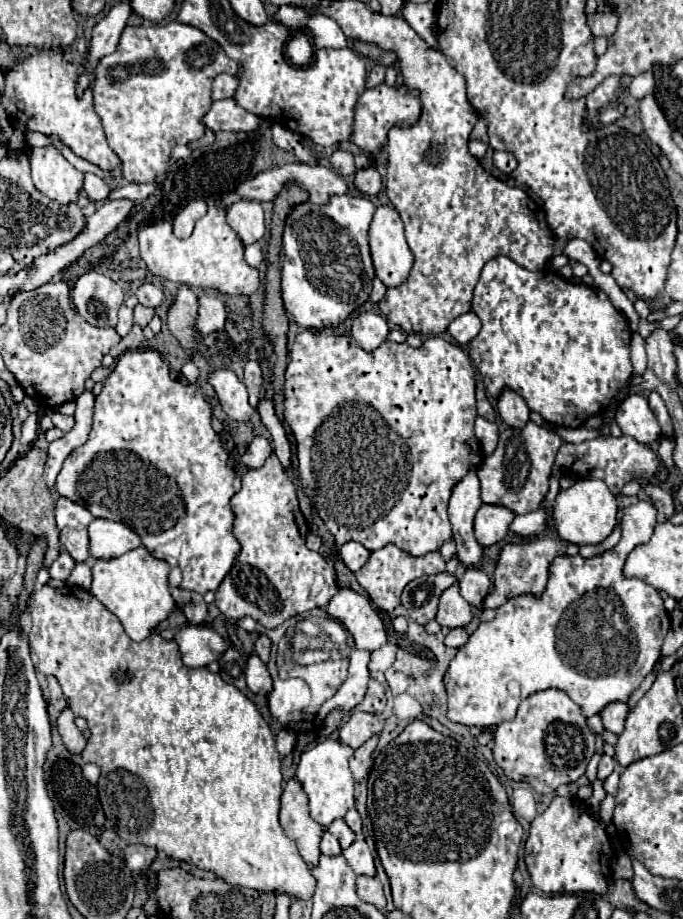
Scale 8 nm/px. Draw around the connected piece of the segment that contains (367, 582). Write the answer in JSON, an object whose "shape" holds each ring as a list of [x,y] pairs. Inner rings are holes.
{"shape":[[[387,545],[383,549],[373,551],[369,561],[355,573],[355,577],[379,609],[393,611],[401,603],[401,591],[409,581],[413,581],[421,575],[443,573],[443,571],[445,571],[445,561],[443,561],[441,553],[427,553],[427,555],[421,555],[421,557],[411,557],[405,551],[401,551],[397,545]]]}

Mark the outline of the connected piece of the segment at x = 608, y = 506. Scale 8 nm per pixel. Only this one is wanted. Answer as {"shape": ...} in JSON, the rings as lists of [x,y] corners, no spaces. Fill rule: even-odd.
{"shape":[[[577,479],[569,489],[559,491],[553,501],[553,521],[559,537],[575,545],[597,545],[615,527],[617,499],[601,479]]]}

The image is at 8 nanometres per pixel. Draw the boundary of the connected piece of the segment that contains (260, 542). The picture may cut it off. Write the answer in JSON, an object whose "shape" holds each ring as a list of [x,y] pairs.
{"shape":[[[271,453],[271,457],[263,467],[249,469],[247,473],[243,473],[241,483],[243,483],[241,489],[231,497],[231,509],[235,515],[233,535],[239,541],[241,551],[231,571],[215,591],[215,605],[229,619],[239,621],[241,617],[249,615],[263,627],[275,629],[289,617],[295,617],[299,613],[305,613],[317,607],[325,607],[329,599],[337,593],[335,571],[333,567],[327,565],[327,561],[317,551],[309,551],[309,547],[305,545],[309,527],[299,509],[299,501],[295,495],[295,487],[289,479],[289,473],[279,463],[275,453]]]}

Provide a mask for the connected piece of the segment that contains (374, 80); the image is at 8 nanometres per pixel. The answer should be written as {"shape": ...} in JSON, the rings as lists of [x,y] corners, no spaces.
{"shape":[[[377,63],[377,65],[373,67],[373,71],[369,73],[369,77],[367,77],[367,89],[377,87],[379,83],[383,83],[383,79],[385,79],[385,67]]]}

